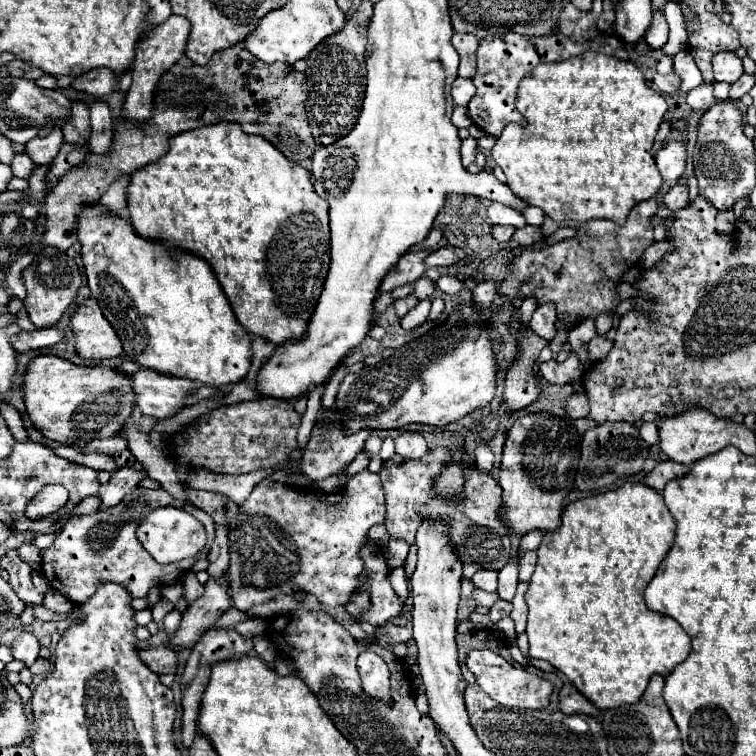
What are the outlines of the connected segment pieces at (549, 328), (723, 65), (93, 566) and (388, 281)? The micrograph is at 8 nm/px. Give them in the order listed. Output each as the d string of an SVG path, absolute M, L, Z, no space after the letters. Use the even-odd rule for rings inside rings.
M541 304L537 306L533 320L531 320L531 330L545 338L545 340L553 340L555 336L555 320L557 320L557 312L555 312L555 304Z
M719 52L713 58L713 74L715 74L715 82L733 84L743 74L741 60L735 54L731 54L731 52Z
M137 488L123 500L123 504L117 504L115 508L109 508L101 514L73 516L63 526L63 534L57 534L51 550L41 552L41 568L45 578L49 580L49 586L59 594L67 596L73 604L83 604L95 594L97 586L103 582L115 582L125 586L131 598L145 598L149 588L153 588L155 584L165 586L173 580L183 578L199 556L175 564L157 564L135 538L135 530L131 530L139 526L139 520L143 520L145 514L161 506L173 506L173 498L167 496L163 488Z
M441 238L441 242L439 242L435 248L407 252L407 254L399 260L399 264L395 266L395 270L389 272L387 278L383 280L381 292L391 292L391 290L395 290L397 286L403 286L403 284L407 284L407 282L417 282L417 280L423 276L423 272L427 270L425 262L423 262L423 260L427 258L427 254L431 254L433 250L443 248L443 246L447 246L447 240L445 240L445 238Z

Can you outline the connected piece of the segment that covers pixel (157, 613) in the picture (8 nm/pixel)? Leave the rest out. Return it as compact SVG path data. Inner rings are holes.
M161 598L161 600L151 608L151 612L153 612L153 620L155 620L155 622L161 622L161 620L165 618L165 614L171 612L171 610L173 610L173 604L171 604L167 598Z

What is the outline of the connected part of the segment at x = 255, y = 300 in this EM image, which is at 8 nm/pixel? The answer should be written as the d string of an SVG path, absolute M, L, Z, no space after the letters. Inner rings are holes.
M213 124L203 126L191 132L181 132L169 140L169 152L153 164L143 166L135 174L131 174L127 208L131 216L131 224L141 238L163 242L167 248L183 248L193 252L195 256L209 262L213 274L217 276L223 292L229 298L229 304L237 316L237 320L247 328L249 334L261 336L273 344L283 344L287 340L301 338L309 324L309 292L321 292L327 270L329 270L329 204L319 198L311 184L311 174L299 164L289 162L273 144L267 144L261 136L247 136L239 124Z

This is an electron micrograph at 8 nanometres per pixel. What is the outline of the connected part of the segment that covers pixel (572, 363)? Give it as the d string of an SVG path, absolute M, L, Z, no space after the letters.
M569 354L565 362L541 362L539 364L539 374L549 382L549 384L557 384L557 386L565 386L565 384L573 384L577 380L581 380L583 376L583 368L577 360L575 354Z

